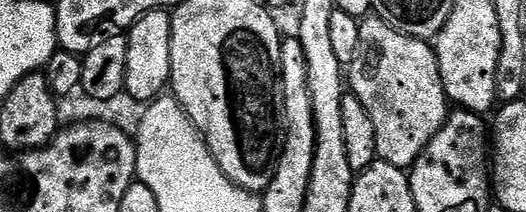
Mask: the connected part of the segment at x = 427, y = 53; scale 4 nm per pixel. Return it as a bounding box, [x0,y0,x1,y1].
[346,16,450,171]

